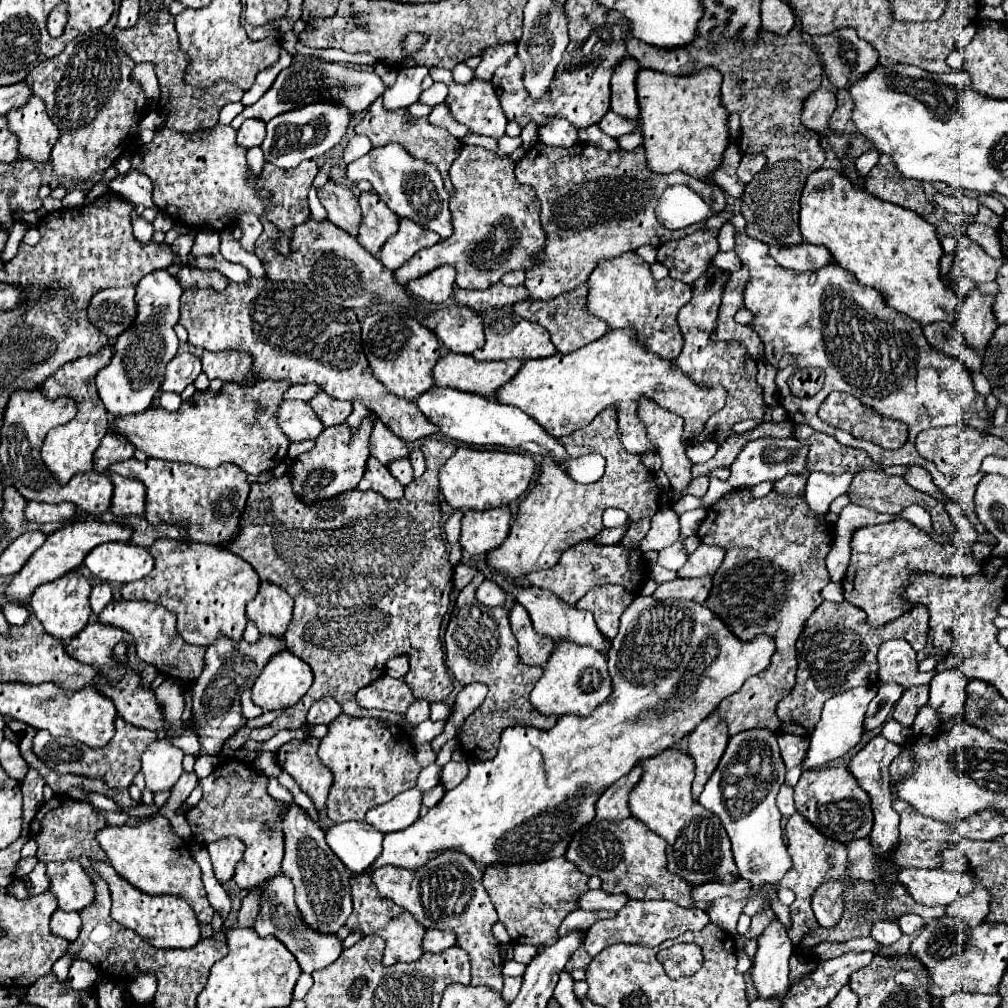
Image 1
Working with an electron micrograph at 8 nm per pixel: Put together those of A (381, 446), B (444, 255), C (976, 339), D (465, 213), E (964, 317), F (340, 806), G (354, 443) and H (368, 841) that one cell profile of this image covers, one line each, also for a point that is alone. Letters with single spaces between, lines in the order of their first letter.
A
B D
C E
F
G
H

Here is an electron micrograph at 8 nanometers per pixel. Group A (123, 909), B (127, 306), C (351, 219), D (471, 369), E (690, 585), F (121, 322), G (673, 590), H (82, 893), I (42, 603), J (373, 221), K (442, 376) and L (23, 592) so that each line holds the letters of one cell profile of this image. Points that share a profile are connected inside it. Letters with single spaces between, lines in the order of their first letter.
A
B F
C
D K
E G
H
I
J
L

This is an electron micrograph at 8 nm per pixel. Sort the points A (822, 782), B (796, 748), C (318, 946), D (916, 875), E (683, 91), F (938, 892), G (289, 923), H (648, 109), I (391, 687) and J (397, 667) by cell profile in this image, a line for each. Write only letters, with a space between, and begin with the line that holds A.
A
B
C G
D F
E H
I
J

